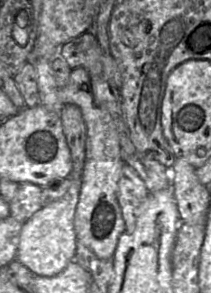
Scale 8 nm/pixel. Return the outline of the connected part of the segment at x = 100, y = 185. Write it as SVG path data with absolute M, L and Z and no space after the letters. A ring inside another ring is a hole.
M83 67L71 70L68 84L59 89L59 99L63 104L78 106L87 127L83 179L74 218L76 242L80 241L100 259L113 259L119 237L125 232L118 201L118 183L125 162L116 126L110 113L97 104L91 91L91 77Z

